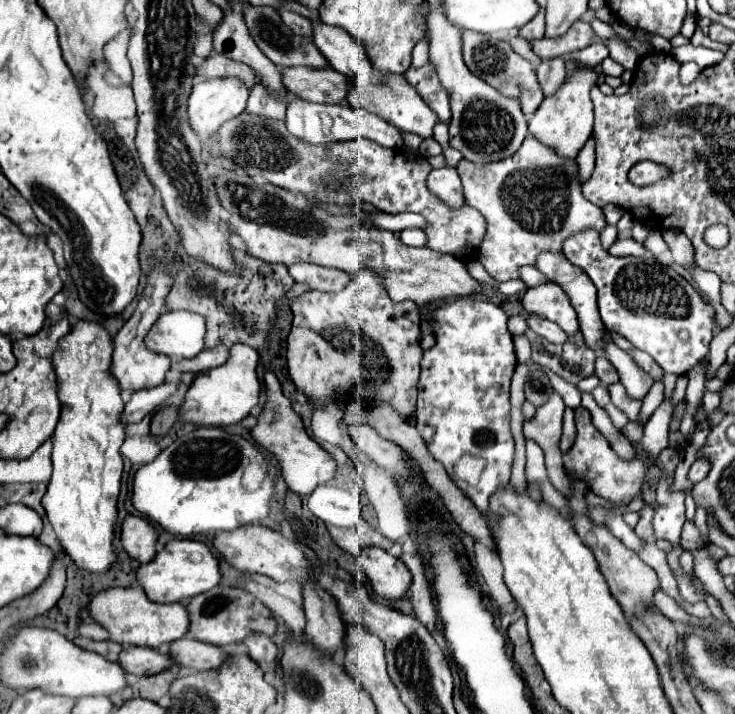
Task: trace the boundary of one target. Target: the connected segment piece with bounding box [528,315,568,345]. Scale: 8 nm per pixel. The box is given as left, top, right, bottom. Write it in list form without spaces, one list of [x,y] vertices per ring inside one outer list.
[[[530,315],[530,317],[528,317],[528,327],[530,327],[536,335],[548,339],[550,343],[560,343],[560,345],[562,345],[562,343],[568,341],[568,335],[566,335],[556,323],[552,323],[552,321],[548,321],[548,319]]]

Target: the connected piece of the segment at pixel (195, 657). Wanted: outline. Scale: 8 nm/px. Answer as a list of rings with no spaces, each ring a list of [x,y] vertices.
[[[186,637],[174,641],[170,651],[176,653],[176,657],[180,657],[180,667],[192,667],[196,671],[218,669],[226,659],[230,659],[222,647]]]

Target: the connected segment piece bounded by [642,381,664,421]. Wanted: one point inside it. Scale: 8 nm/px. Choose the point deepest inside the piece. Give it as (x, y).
(656, 394)

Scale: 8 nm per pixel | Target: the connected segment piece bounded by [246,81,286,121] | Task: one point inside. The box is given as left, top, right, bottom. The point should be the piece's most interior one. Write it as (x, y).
(259, 103)

